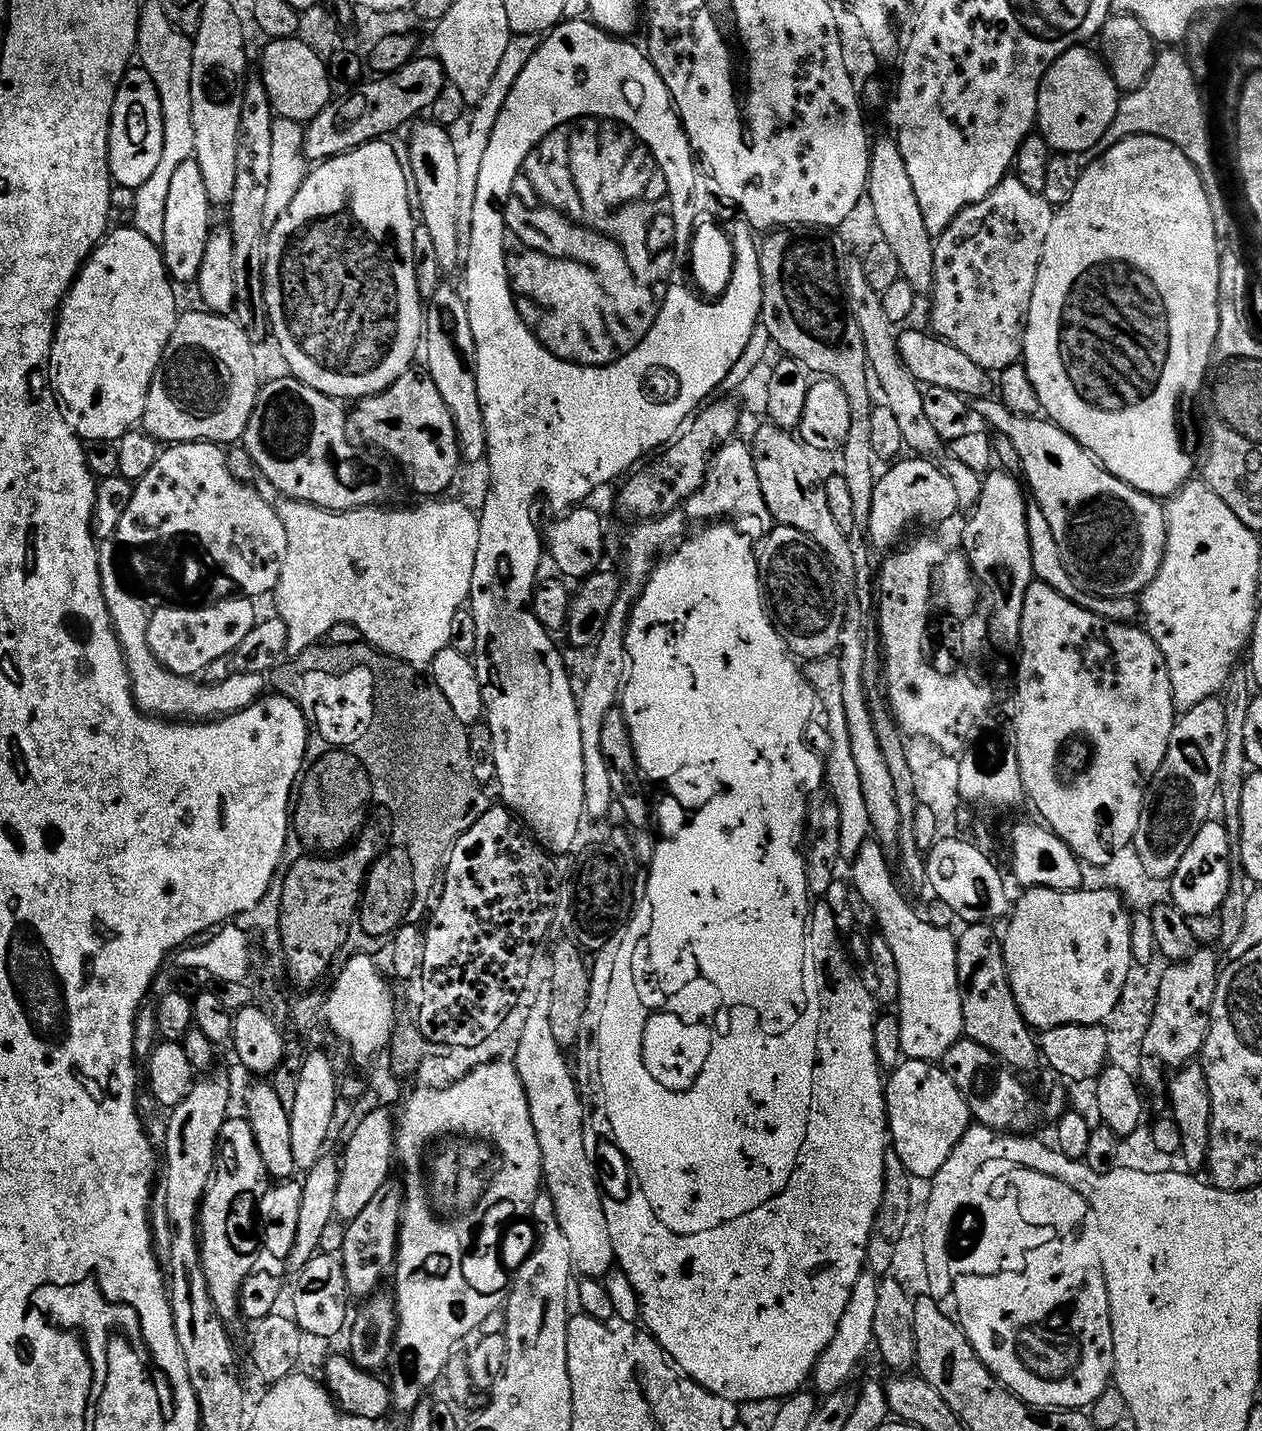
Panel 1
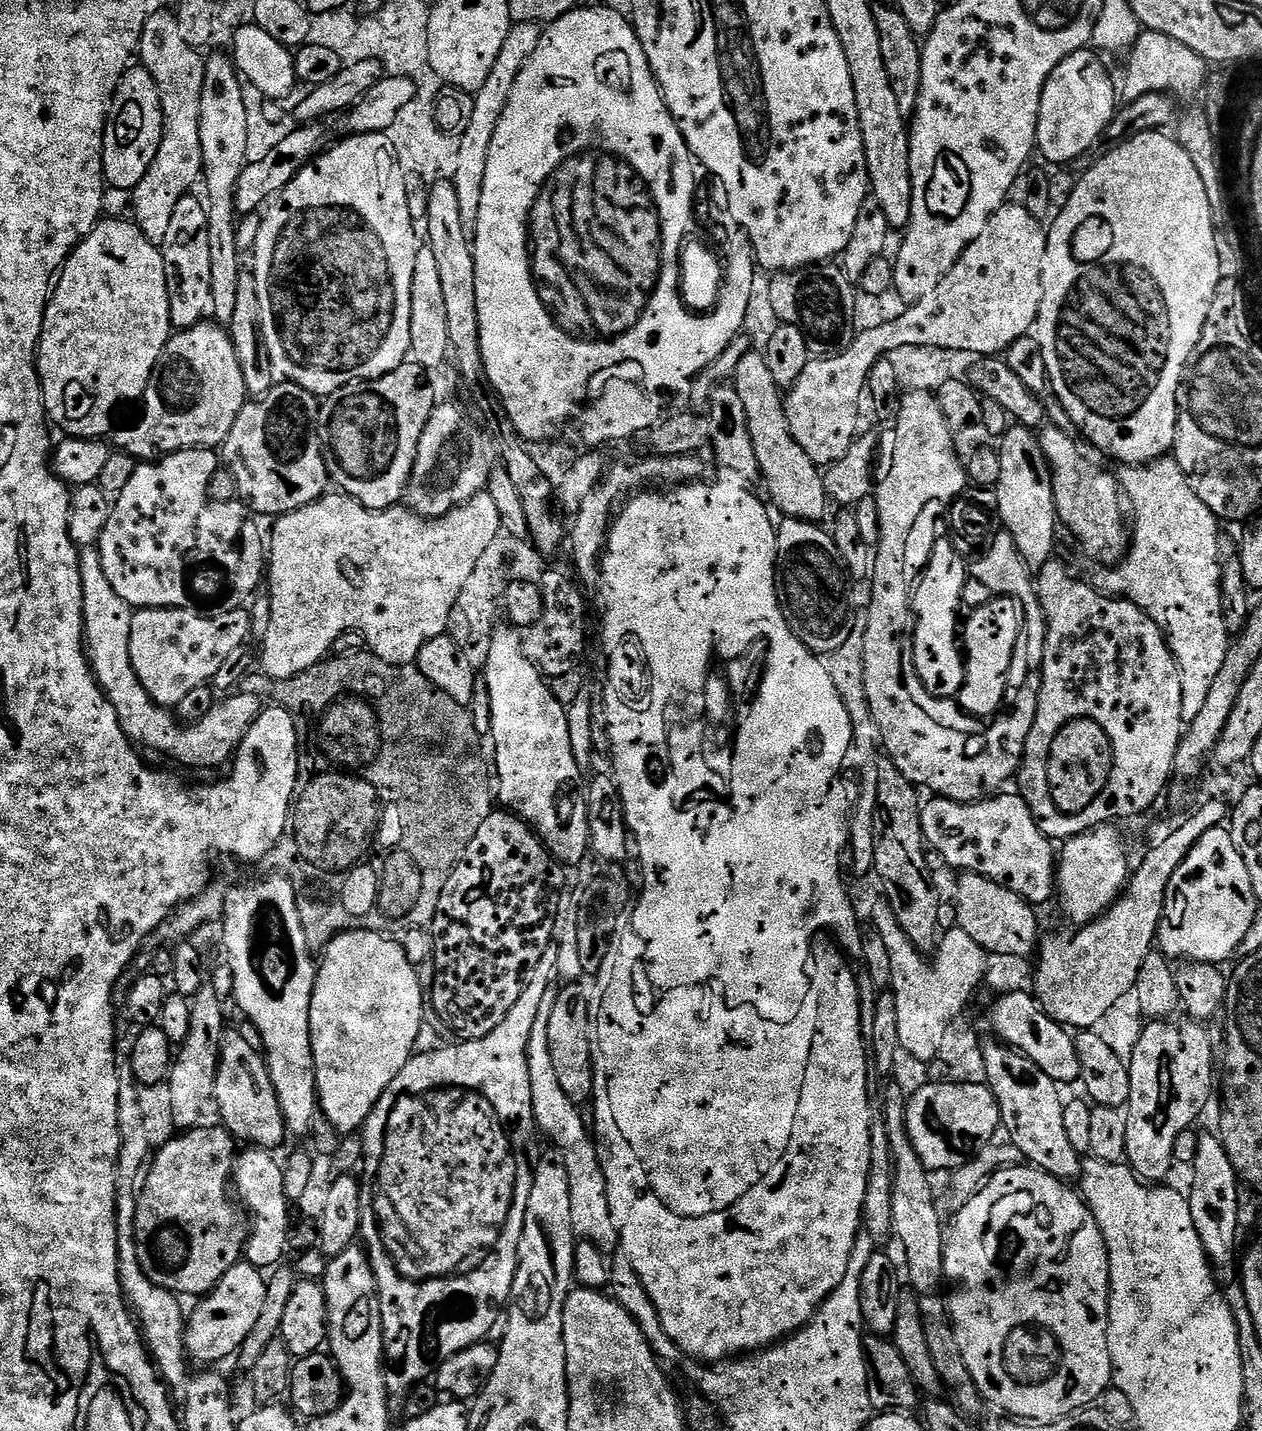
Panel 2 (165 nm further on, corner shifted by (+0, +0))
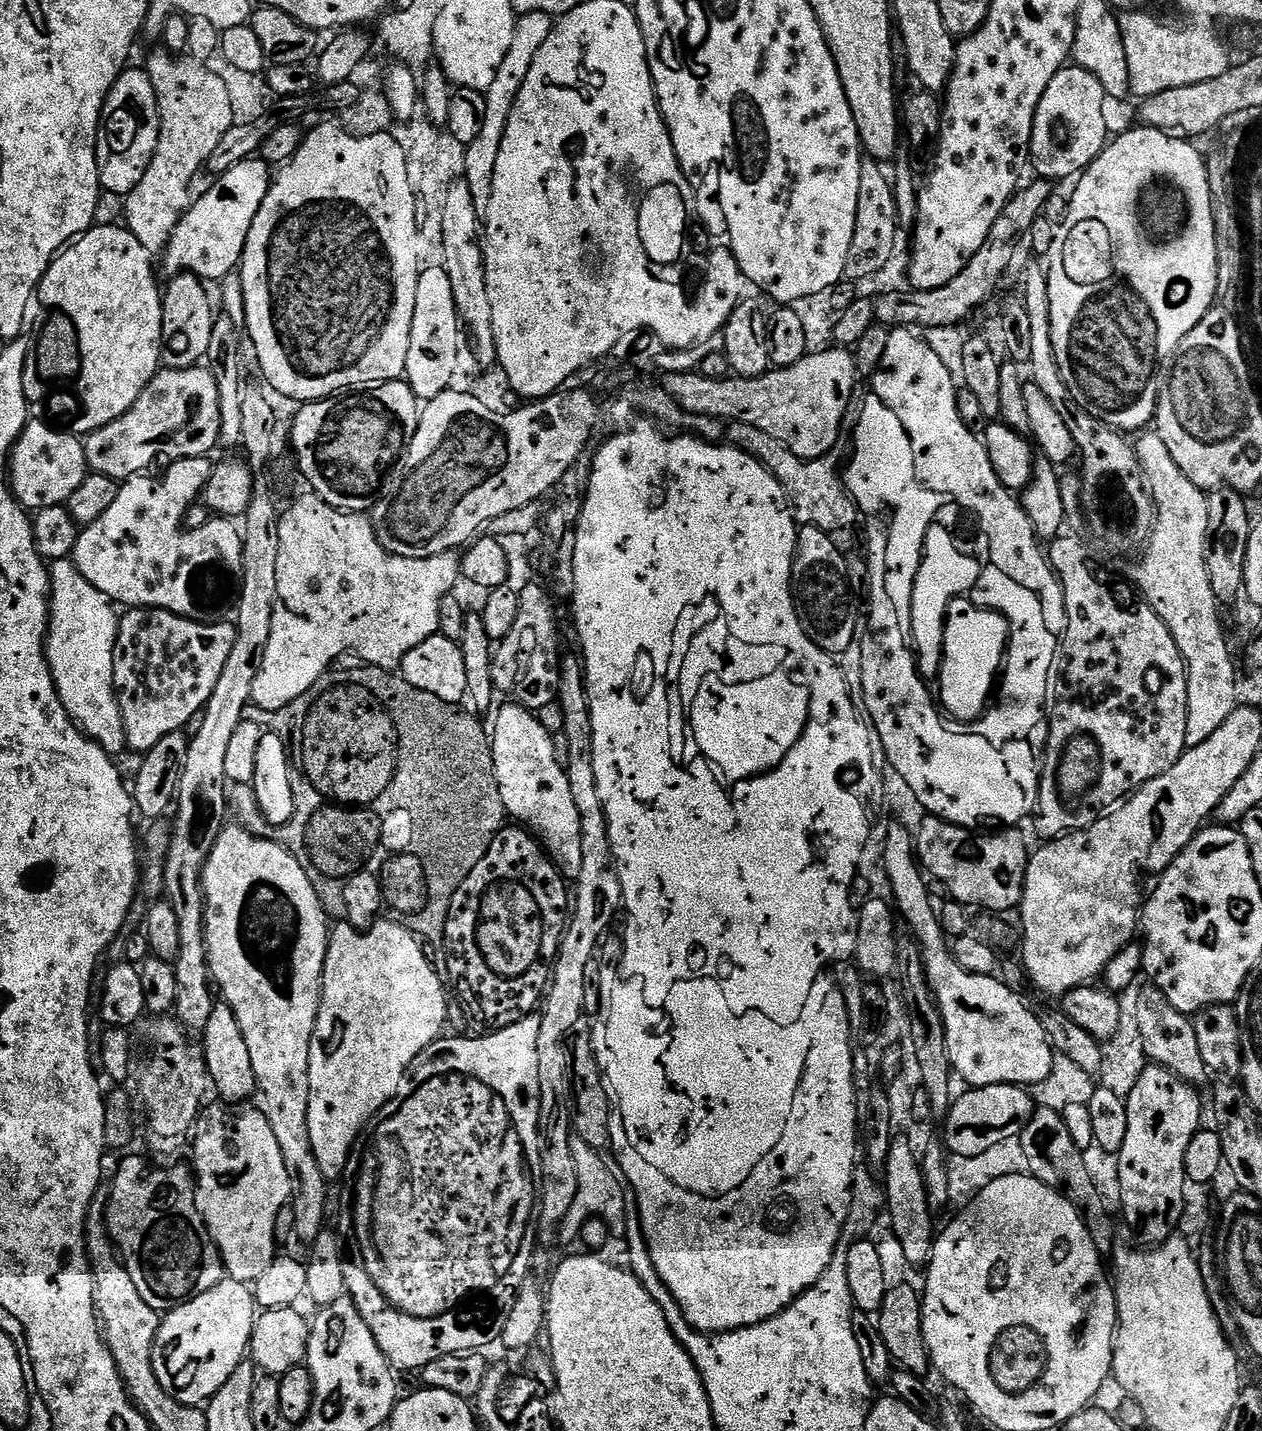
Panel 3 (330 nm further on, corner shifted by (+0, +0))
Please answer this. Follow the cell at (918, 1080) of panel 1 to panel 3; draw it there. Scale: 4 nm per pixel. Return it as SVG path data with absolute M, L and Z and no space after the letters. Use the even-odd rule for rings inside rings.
M995 1084L981 1088L969 1087L968 1092L951 1101L948 1115L943 1118L944 1138L942 1144L953 1157L980 1156L1006 1139L1019 1137L1030 1122L1034 1111L1034 1096L1027 1087L1018 1084Z

